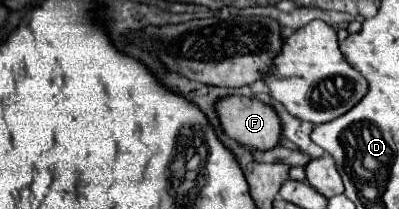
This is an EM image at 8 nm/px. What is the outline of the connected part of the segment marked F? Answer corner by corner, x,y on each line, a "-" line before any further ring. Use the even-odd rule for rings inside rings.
232,95
232,97
220,99
216,109
218,109
222,129
226,131
226,135
230,135
232,139
240,141
244,147
258,149
258,151
268,151
268,149
272,149
272,147
276,147
280,143
282,121
280,121
278,113
274,111
274,107
270,107
270,105
262,103
262,101
258,103
258,99

